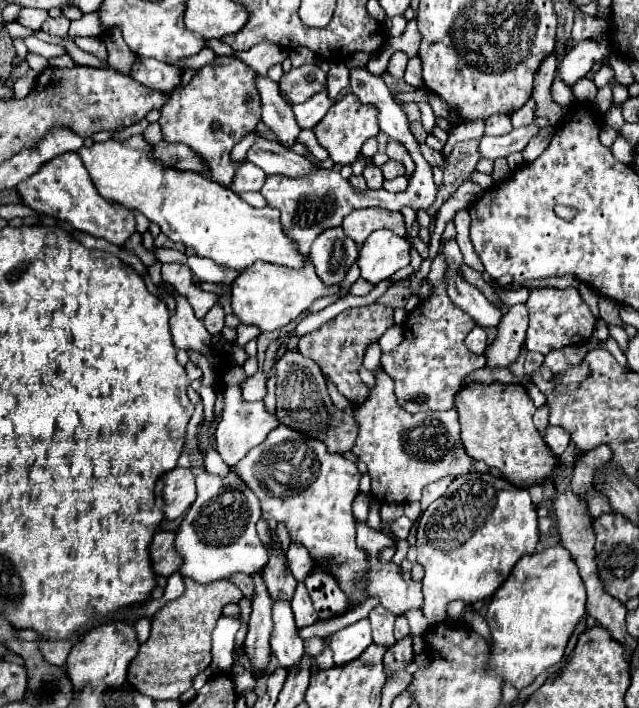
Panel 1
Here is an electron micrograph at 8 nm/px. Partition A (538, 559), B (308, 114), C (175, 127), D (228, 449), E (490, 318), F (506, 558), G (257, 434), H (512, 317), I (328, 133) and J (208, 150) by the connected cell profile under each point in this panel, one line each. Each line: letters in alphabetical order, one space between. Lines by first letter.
A
B
C J
D G
E
F
H
I

